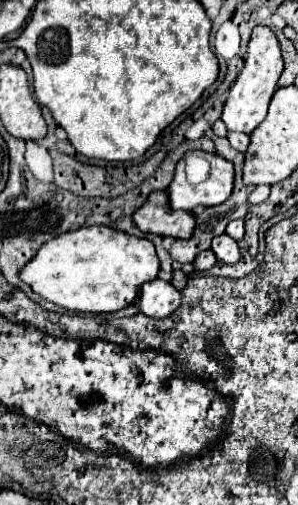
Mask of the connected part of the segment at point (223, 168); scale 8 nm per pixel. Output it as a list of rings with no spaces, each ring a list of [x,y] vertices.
[[[190,151],[188,155],[204,157],[210,163],[210,175],[204,183],[192,183],[188,177],[188,163],[186,157],[182,157],[176,165],[176,175],[172,185],[168,187],[170,205],[174,209],[190,211],[196,205],[212,207],[224,203],[234,189],[234,165],[226,159],[216,157],[216,153],[204,153],[204,151]]]

